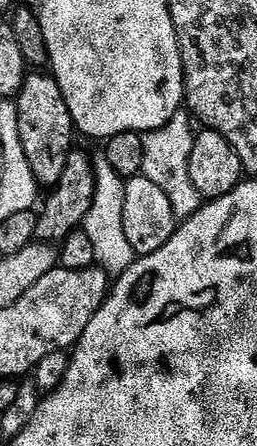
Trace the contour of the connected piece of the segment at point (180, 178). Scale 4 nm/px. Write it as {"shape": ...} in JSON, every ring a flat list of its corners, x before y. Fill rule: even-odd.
{"shape":[[183,109,177,111,163,127,144,134,144,159,142,176,151,179,167,195,172,209,179,221,193,217,203,204,201,193,194,185,190,175,190,157,196,137,190,114]]}

